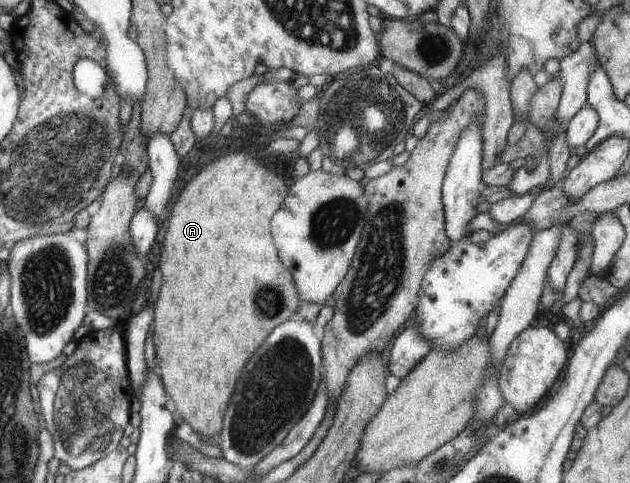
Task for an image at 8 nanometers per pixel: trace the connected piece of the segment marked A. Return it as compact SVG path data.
M246 151L229 153L208 163L208 165L204 165L197 175L192 176L190 181L182 183L172 198L173 201L168 211L166 227L160 238L158 263L156 263L160 268L160 273L162 273L160 295L164 295L164 299L160 303L155 302L153 309L153 331L151 337L155 347L154 363L160 377L164 375L162 377L163 388L175 416L188 423L191 429L207 443L210 443L211 438L217 434L219 435L223 411L226 409L228 400L234 391L236 380L240 375L240 371L242 371L242 367L244 367L244 363L260 347L262 341L266 339L266 336L274 327L284 320L288 320L288 315L298 305L299 293L295 287L291 272L287 268L282 267L282 263L278 259L278 253L276 253L276 247L272 245L274 240L271 236L270 217L279 209L284 198L286 198L286 185L284 185L282 176L272 172L265 165L260 165Z

